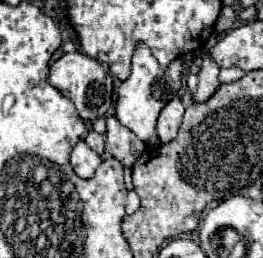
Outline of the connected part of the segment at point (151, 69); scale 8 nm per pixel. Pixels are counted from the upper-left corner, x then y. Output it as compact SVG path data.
M138 42L134 56L132 56L132 72L130 76L120 84L118 88L118 100L116 100L116 118L122 126L132 130L144 144L152 146L156 142L156 120L160 110L170 102L170 98L176 98L182 88L182 74L184 74L184 62L182 58L170 62L170 66L162 68L158 60L152 56L150 48L144 42Z

